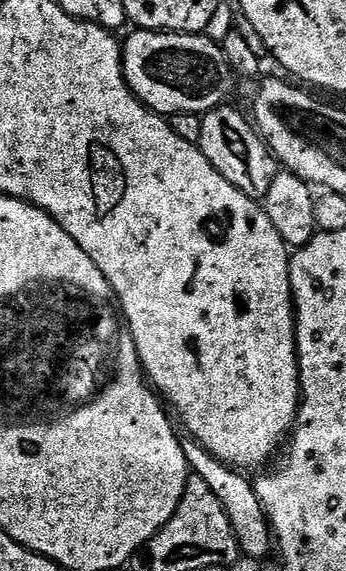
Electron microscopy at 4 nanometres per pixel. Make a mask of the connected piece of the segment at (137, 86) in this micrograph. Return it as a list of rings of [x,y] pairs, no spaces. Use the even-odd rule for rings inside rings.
[[[133,30],[129,37],[124,37],[123,51],[121,54],[121,65],[125,71],[125,80],[129,84],[129,89],[135,93],[145,105],[153,112],[158,113],[166,118],[173,118],[176,112],[197,112],[196,114],[204,114],[213,108],[220,108],[226,103],[225,100],[233,92],[233,76],[235,77],[235,69],[229,65],[225,57],[224,50],[221,49],[220,43],[215,39],[208,40],[205,34],[182,34],[180,32],[151,32],[148,30]]]

